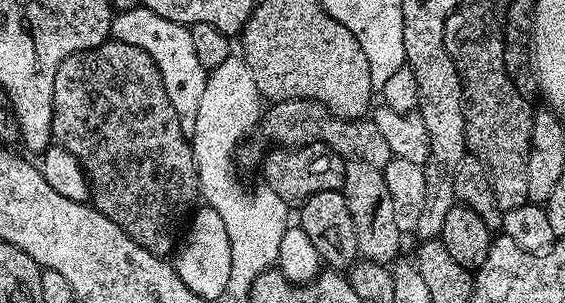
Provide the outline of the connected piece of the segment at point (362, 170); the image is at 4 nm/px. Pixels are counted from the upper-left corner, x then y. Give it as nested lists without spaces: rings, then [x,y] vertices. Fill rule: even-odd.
[[[346,161],[346,174],[341,187],[356,223],[356,243],[358,252],[367,261],[390,263],[399,256],[404,235],[396,227],[392,195],[388,183],[384,183],[382,170],[363,161]],[[398,253],[398,254],[397,254]]]

